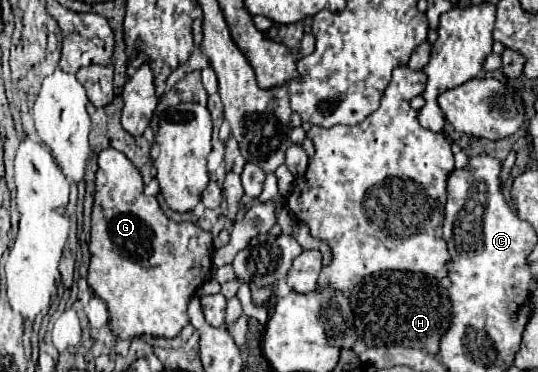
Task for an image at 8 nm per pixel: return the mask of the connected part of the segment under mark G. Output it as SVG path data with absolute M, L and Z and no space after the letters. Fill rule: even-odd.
M115 148L99 154L99 170L95 176L95 204L91 218L91 264L89 288L109 308L109 328L119 338L135 336L161 336L175 338L187 324L187 304L195 292L211 278L213 268L213 234L201 230L193 222L173 222L161 210L157 198L145 196L143 180L129 158Z

